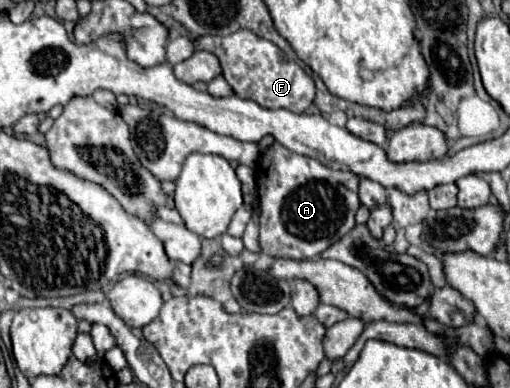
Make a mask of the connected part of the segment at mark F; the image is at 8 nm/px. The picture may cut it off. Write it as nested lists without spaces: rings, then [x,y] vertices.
[[[239,30],[231,36],[201,36],[195,40],[195,50],[207,50],[215,54],[223,68],[223,78],[229,82],[239,98],[257,102],[261,108],[287,108],[291,112],[305,112],[315,98],[315,82],[305,74],[305,70],[287,60],[283,52],[269,40],[255,36],[253,32]]]

